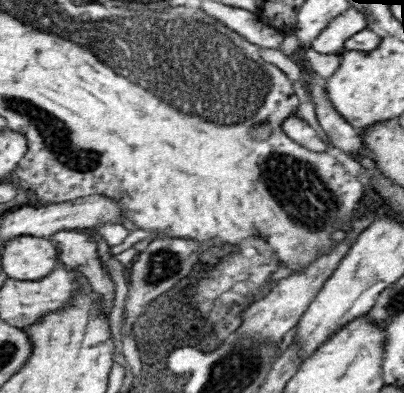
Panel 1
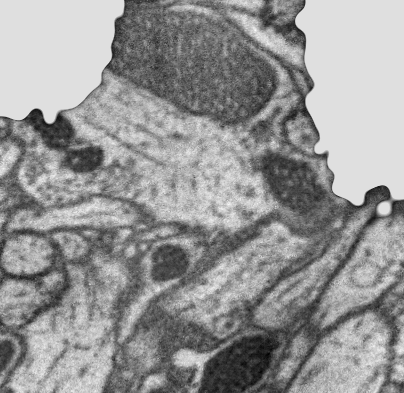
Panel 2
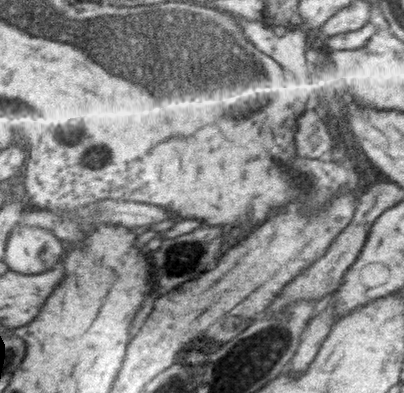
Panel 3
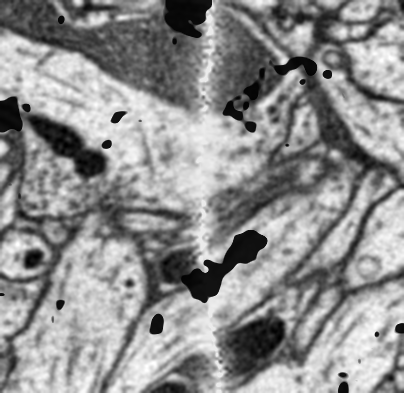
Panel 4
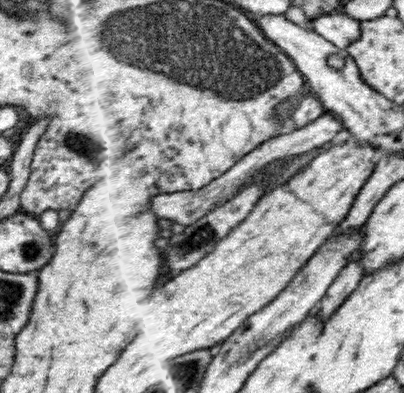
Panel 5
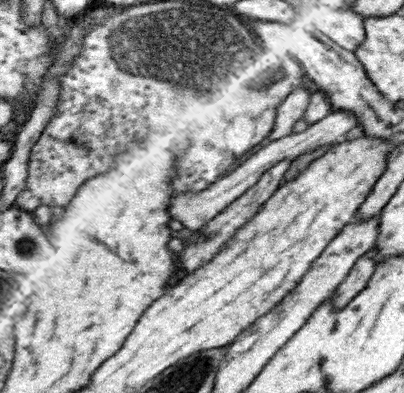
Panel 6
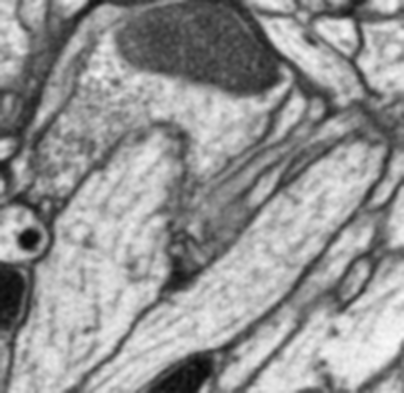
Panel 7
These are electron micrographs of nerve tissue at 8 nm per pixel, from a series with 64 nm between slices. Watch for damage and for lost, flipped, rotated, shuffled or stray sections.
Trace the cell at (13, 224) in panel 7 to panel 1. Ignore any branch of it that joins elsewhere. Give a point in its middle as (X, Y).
(31, 258)

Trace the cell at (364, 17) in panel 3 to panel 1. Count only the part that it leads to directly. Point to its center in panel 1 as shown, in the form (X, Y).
(332, 42)

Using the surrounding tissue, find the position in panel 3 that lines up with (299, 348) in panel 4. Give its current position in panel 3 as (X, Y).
(307, 355)

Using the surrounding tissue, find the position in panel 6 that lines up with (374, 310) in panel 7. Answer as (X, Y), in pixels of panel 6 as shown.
(378, 306)

